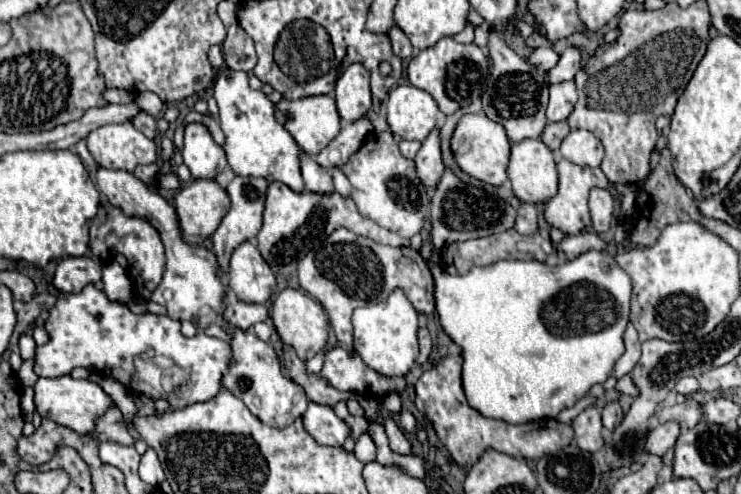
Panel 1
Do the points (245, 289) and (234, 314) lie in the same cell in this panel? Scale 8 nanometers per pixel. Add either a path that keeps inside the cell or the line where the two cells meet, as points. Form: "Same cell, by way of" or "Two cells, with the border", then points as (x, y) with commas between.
Two cells, with the border (227, 289), (231, 289), (236, 294), (236, 297), (239, 300), (242, 300), (243, 302), (267, 305)

